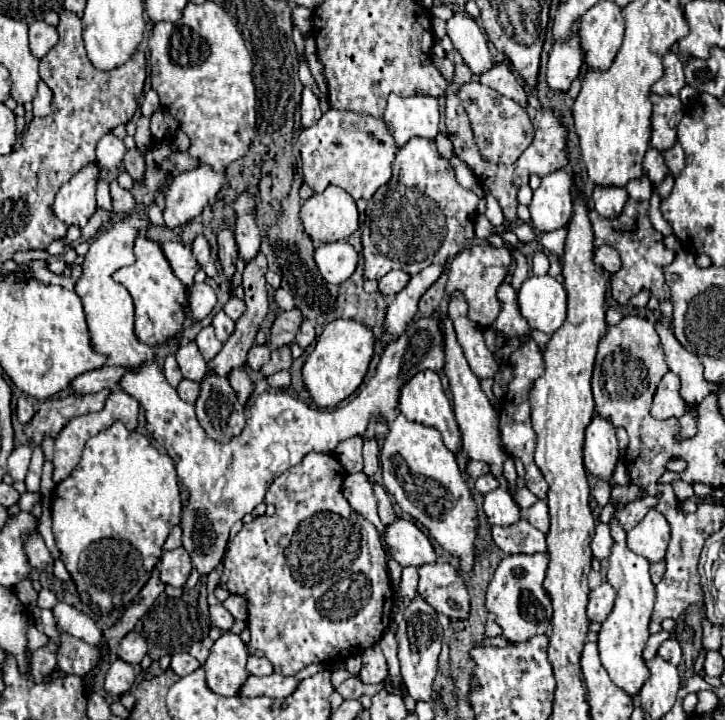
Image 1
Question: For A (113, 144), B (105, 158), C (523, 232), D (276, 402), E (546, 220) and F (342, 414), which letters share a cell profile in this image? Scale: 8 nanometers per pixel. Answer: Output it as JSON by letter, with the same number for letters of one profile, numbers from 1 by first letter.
{"A":1,"B":1,"C":2,"D":3,"E":4,"F":3}

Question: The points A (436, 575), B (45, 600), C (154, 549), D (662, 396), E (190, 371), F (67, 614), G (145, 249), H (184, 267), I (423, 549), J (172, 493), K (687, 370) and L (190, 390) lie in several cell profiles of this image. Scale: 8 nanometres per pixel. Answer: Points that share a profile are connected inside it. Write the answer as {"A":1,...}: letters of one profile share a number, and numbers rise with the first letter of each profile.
{"A":1,"B":2,"C":3,"D":4,"E":5,"F":6,"G":7,"H":8,"I":9,"J":3,"K":10,"L":11}

